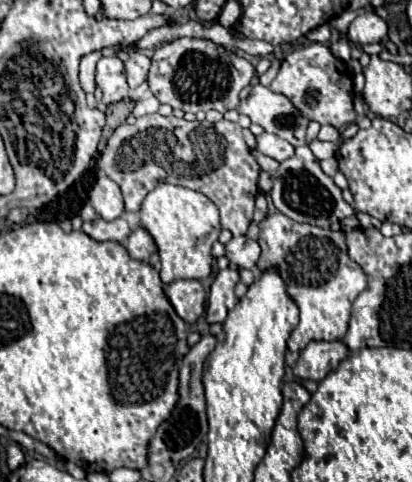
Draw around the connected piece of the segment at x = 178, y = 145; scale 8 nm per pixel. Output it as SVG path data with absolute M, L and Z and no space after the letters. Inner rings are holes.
M149 87L136 103L132 115L112 133L97 163L100 171L103 170L107 177L120 185L124 195L123 217L128 221L130 228L134 229L134 219L139 219L140 225L140 207L146 193L160 183L172 183L208 195L208 199L214 201L214 205L220 209L222 229L228 229L234 237L246 235L254 213L254 197L258 193L258 175L262 169L252 157L248 145L244 143L242 127L226 119L218 123L208 121L198 123L192 112L172 109L170 105L161 104ZM174 116L183 119L176 119ZM130 147L132 147L132 165L130 165ZM198 155L224 155L224 159L220 167L214 167L208 173L194 177L178 175L178 159L194 167Z

